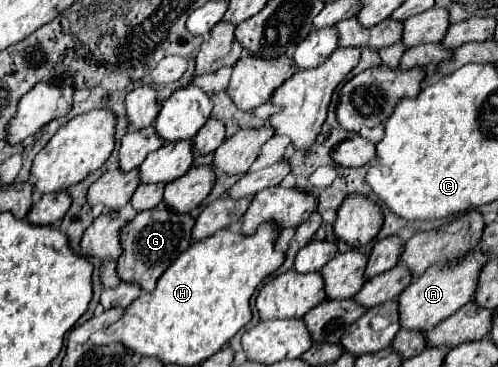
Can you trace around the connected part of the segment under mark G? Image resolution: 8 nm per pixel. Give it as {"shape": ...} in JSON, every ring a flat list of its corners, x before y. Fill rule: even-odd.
{"shape":[[164,204,152,210,138,212,128,222,128,228,124,228,124,232,120,234,122,254,118,258,118,272,122,282,138,282,142,284,142,290,152,292,152,288,156,286,160,274,168,268,168,264,172,264,172,260,176,260,176,256,184,252,184,248,188,248,194,222,196,220,190,214,180,214,170,208,166,210]]}

